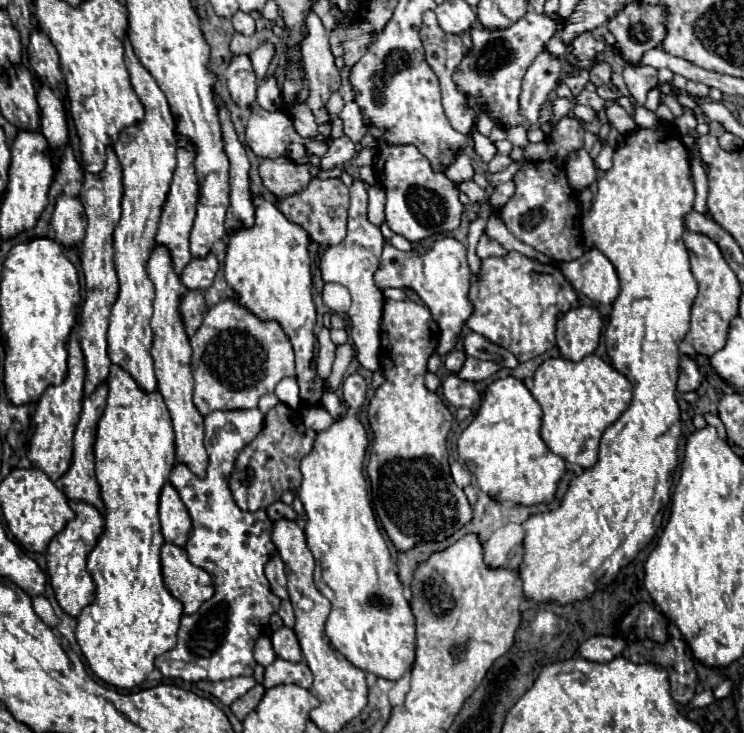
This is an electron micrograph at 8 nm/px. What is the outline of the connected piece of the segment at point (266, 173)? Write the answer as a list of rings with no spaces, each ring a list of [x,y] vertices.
[[[263,160],[259,166],[259,174],[265,188],[277,198],[285,198],[305,190],[315,178],[307,164],[293,164],[285,160]]]

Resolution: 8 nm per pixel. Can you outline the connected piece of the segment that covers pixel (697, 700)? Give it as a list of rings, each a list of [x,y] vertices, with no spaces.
[[[704,690],[704,691],[706,692],[696,694],[693,700],[687,706],[684,707],[684,710],[688,711],[694,708],[704,708],[713,703],[715,698],[712,690]]]

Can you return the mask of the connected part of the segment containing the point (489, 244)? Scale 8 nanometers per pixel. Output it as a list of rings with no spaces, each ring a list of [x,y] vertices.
[[[483,234],[479,238],[479,244],[477,244],[477,256],[479,258],[489,258],[489,256],[503,256],[505,250],[501,248],[499,242],[495,242],[493,238],[489,238],[487,234]]]

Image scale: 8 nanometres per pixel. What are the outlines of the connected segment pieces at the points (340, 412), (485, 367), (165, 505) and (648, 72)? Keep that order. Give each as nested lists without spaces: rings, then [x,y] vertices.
[[[325,392],[321,404],[323,404],[323,408],[325,408],[335,420],[339,420],[341,416],[345,416],[345,406],[339,402],[337,394],[333,394],[333,392]]]
[[[467,358],[463,368],[457,372],[457,376],[461,380],[469,380],[469,382],[479,382],[489,378],[491,374],[495,374],[499,370],[499,366],[495,362],[485,362],[485,360],[477,360],[477,358]]]
[[[169,482],[163,486],[159,498],[159,518],[165,540],[185,546],[187,536],[191,532],[191,516],[179,498],[179,492]]]
[[[625,66],[623,70],[623,78],[625,84],[631,92],[631,96],[637,100],[637,104],[643,106],[645,96],[651,88],[659,86],[659,78],[657,78],[657,70],[653,66]]]

